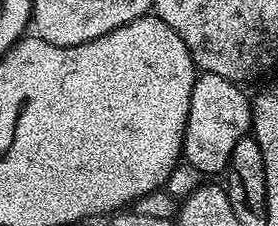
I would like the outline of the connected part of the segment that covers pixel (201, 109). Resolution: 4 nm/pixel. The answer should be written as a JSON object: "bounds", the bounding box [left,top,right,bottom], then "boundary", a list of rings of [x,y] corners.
{"bounds":[182,73,252,175],"boundary":[[[200,73],[197,76],[194,91],[190,95],[190,115],[186,119],[182,157],[187,165],[197,169],[201,175],[223,174],[230,164],[230,151],[234,151],[234,143],[249,136],[252,127],[252,101],[240,89],[243,88],[237,82],[222,79],[222,75]]]}

